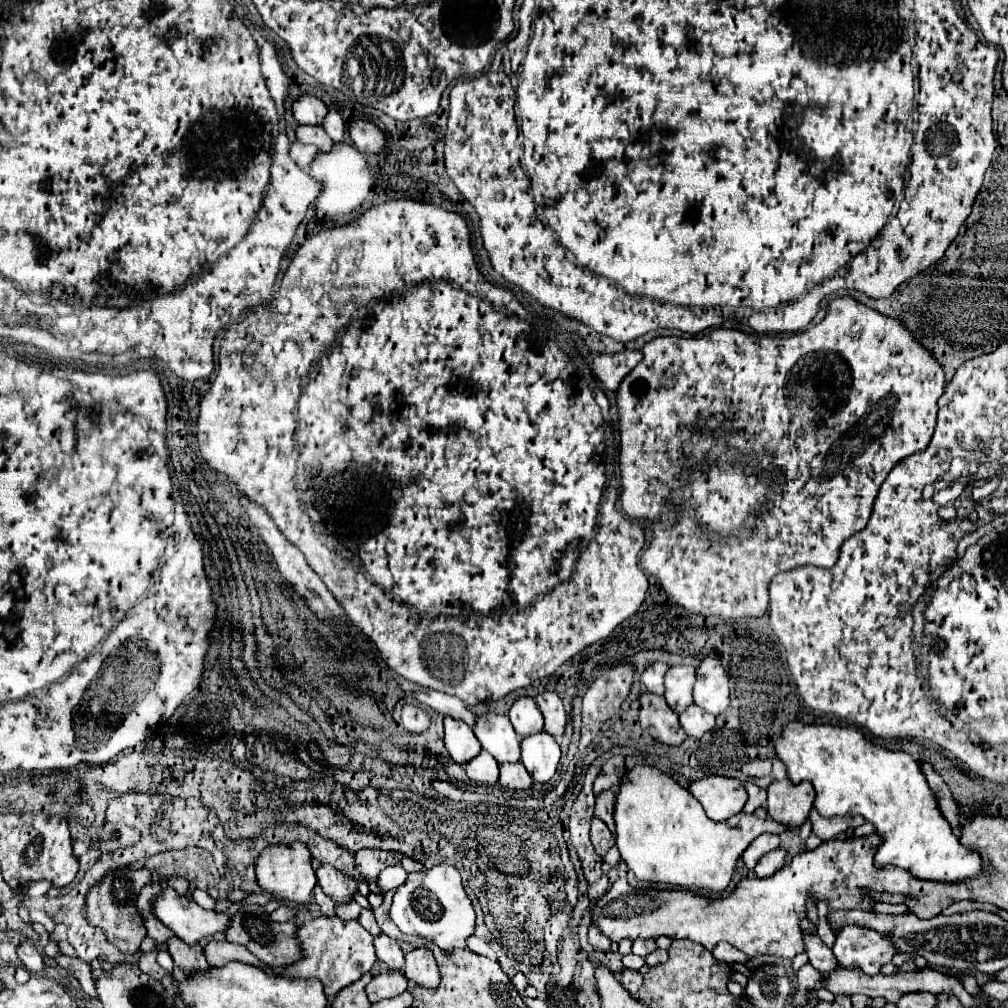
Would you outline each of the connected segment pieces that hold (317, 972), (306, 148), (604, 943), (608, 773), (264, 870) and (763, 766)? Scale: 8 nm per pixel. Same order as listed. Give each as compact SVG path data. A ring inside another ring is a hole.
M322 915L304 923L296 931L296 939L300 943L300 959L282 967L282 975L288 979L318 979L328 999L334 999L346 985L356 983L376 963L374 937L358 921L342 923L338 917L328 919Z
M294 143L290 147L290 157L294 159L294 163L300 167L300 169L308 169L314 161L314 157L318 155L318 147L314 145L304 145L304 143Z
M590 927L590 931L588 931L588 943L592 947L600 949L600 951L608 951L610 949L610 941L600 931L596 931L596 927Z
M616 755L612 759L608 759L602 767L602 773L596 777L594 781L594 793L600 795L602 791L606 789L612 789L616 787L618 783L622 783L622 777L626 773L626 767L624 767L624 757Z
M294 841L292 845L276 845L264 849L256 861L256 877L262 891L270 893L274 899L292 903L296 907L310 905L310 897L314 895L314 887L318 885L310 861L310 851L300 841Z
M753 759L742 765L742 773L749 777L761 778L770 774L772 770L772 762L769 759L760 760Z

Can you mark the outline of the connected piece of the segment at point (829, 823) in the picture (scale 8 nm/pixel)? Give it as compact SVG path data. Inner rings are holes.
M816 809L810 811L810 823L812 823L812 829L814 833L822 839L822 841L828 841L836 835L840 835L842 831L850 829L850 827L858 827L862 825L862 817L832 817L832 819L826 819L826 817L820 817L816 813Z

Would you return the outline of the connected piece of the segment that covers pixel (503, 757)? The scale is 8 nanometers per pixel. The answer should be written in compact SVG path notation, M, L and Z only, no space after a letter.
M488 713L478 717L474 733L482 743L482 749L488 751L498 763L520 761L520 737L506 715Z

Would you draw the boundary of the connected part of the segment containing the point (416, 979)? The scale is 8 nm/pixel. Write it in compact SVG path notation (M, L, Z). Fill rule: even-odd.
M418 947L410 953L406 953L406 967L402 973L410 983L422 985L426 989L434 989L440 983L438 965L428 947Z

